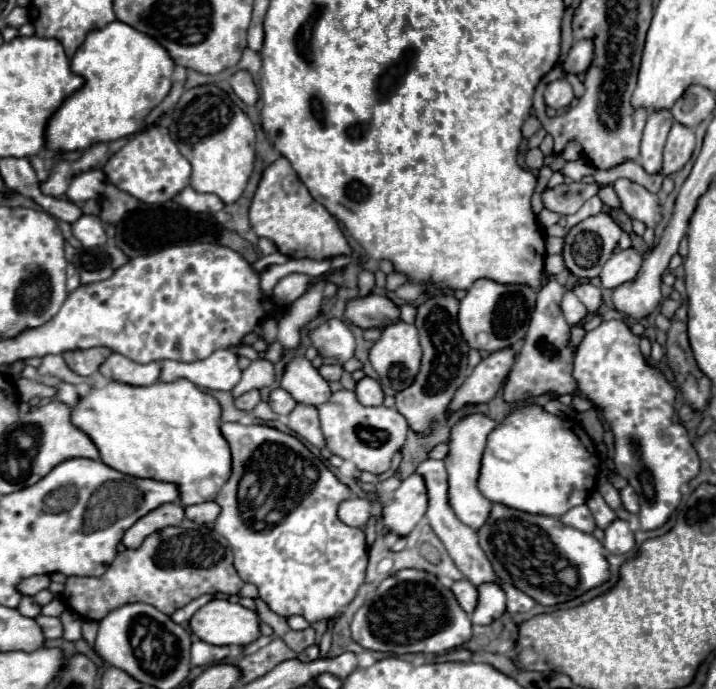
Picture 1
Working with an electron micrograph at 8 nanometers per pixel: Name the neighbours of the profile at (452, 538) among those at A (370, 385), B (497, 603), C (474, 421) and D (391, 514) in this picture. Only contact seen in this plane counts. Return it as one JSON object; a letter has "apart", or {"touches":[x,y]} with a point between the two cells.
{"A":"apart","B":{"touches":[488,581]},"C":{"touches":[450,502]},"D":{"touches":[426,493]}}

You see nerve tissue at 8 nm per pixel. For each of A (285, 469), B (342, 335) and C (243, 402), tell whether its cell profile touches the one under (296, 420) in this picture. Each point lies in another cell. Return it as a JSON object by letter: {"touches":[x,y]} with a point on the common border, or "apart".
{"A":{"touches":[297,437]},"B":"apart","C":"apart"}

